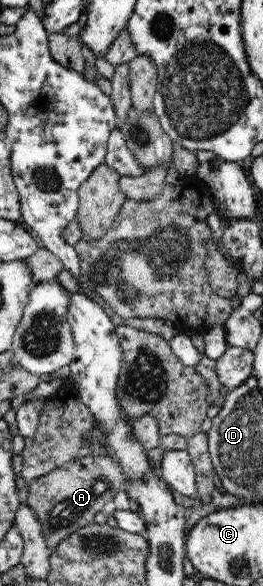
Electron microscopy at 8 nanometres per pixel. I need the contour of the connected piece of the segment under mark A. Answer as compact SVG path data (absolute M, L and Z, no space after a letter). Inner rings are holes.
M89 454L33 480L28 485L26 502L41 524L42 535L49 550L53 551L65 537L93 523L95 514L103 510L103 506L124 487L124 483L125 475L115 459L107 455L93 457Z

